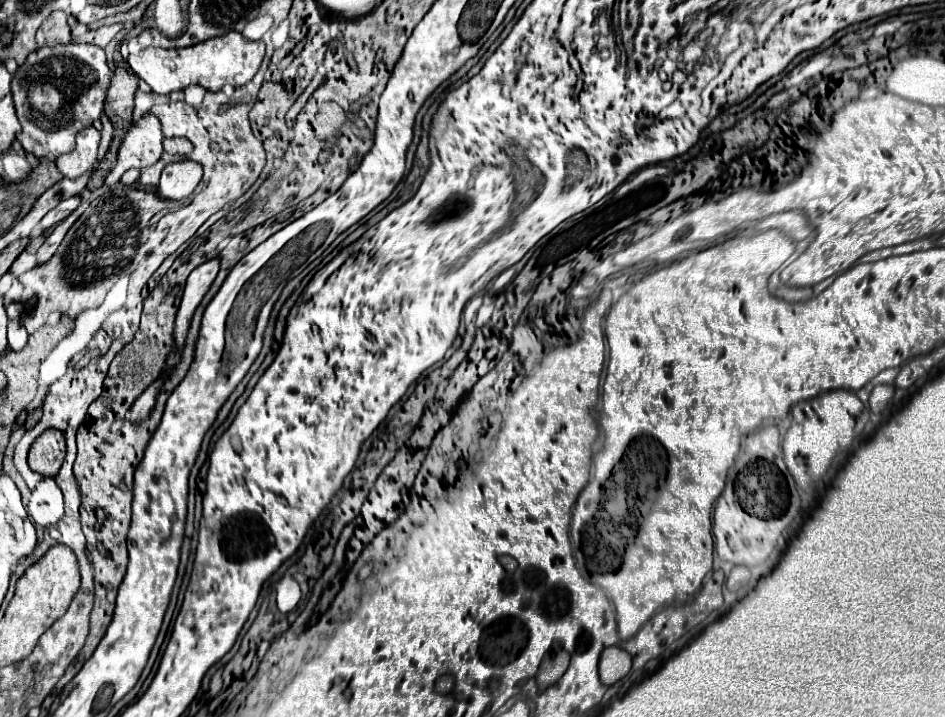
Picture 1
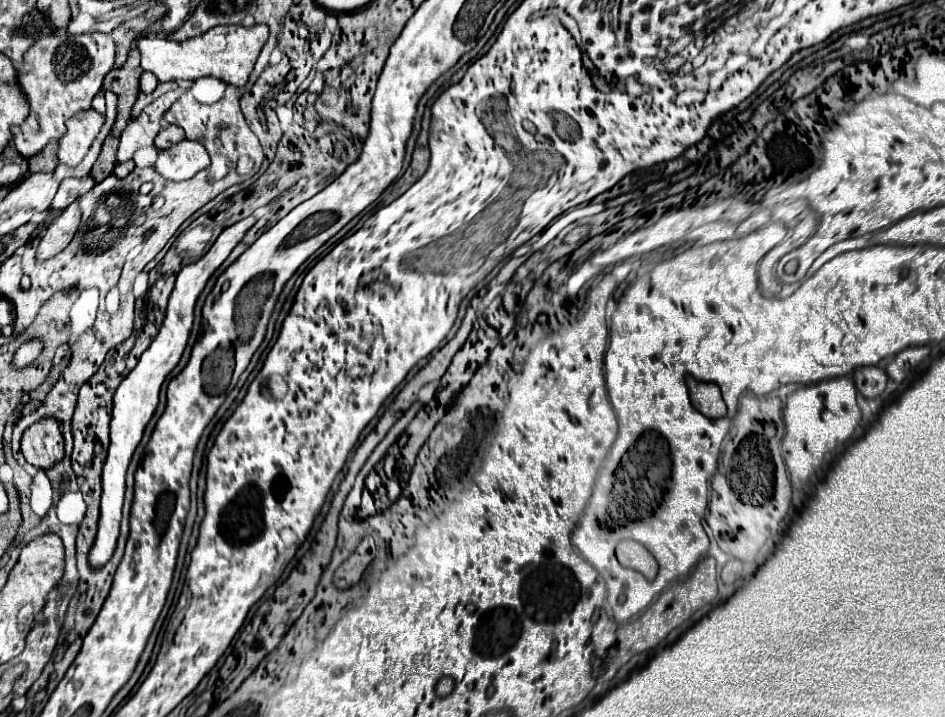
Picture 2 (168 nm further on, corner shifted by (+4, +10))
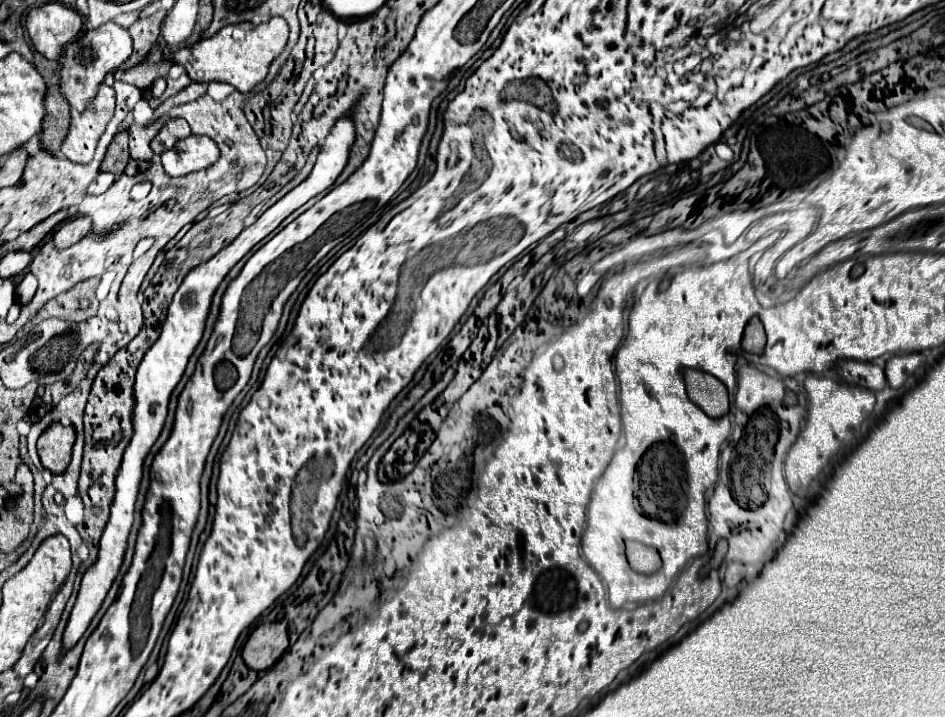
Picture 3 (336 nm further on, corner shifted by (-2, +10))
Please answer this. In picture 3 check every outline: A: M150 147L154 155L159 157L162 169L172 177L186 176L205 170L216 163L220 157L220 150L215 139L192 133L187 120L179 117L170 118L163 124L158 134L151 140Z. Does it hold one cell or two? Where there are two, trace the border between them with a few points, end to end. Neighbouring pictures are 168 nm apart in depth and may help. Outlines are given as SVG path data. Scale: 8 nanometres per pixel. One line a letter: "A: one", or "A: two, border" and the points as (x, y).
A: two, border (193, 133), (183, 137), (158, 156)

